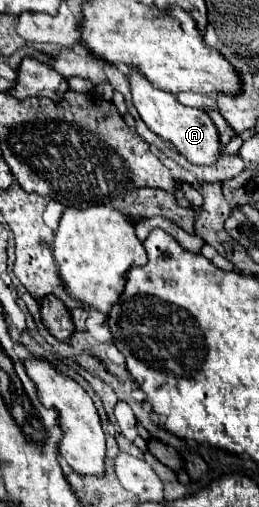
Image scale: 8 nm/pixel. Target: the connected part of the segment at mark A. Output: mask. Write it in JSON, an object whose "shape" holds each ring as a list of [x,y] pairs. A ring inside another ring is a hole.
{"shape":[[[136,69],[128,75],[130,79],[130,89],[132,89],[132,101],[142,117],[142,121],[148,125],[152,133],[162,137],[164,141],[172,143],[180,155],[184,155],[190,163],[194,165],[214,165],[222,153],[222,145],[218,139],[216,125],[208,117],[206,111],[194,109],[194,107],[184,107],[174,93],[166,93],[160,89],[154,89]]]}

